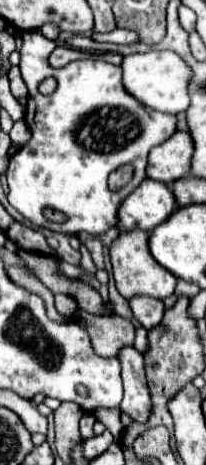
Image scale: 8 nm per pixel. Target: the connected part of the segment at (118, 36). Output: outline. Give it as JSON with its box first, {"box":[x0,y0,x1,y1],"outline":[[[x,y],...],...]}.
{"box":[92,28,140,44],"outline":[[[116,28],[114,32],[108,32],[108,34],[94,32],[92,38],[98,40],[98,42],[112,42],[112,44],[138,44],[140,42],[138,32],[134,32],[134,30],[122,30],[122,28]]]}

